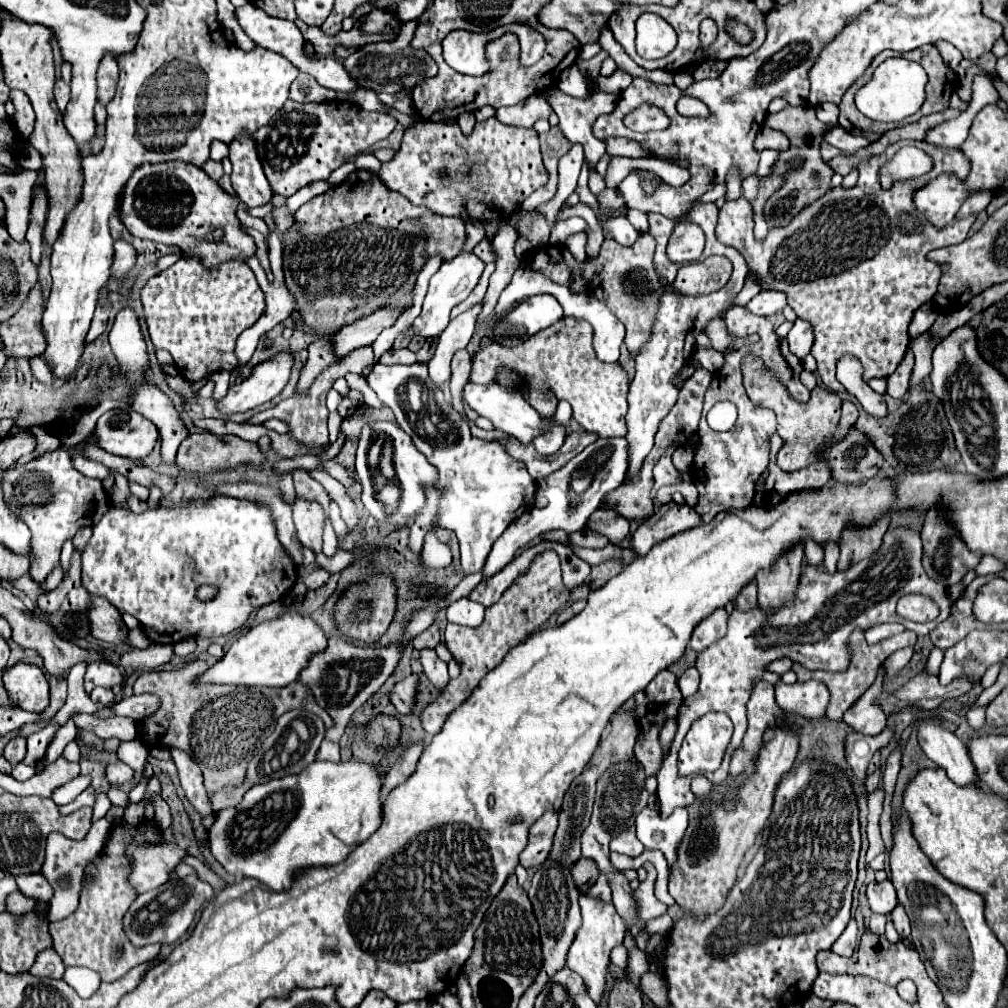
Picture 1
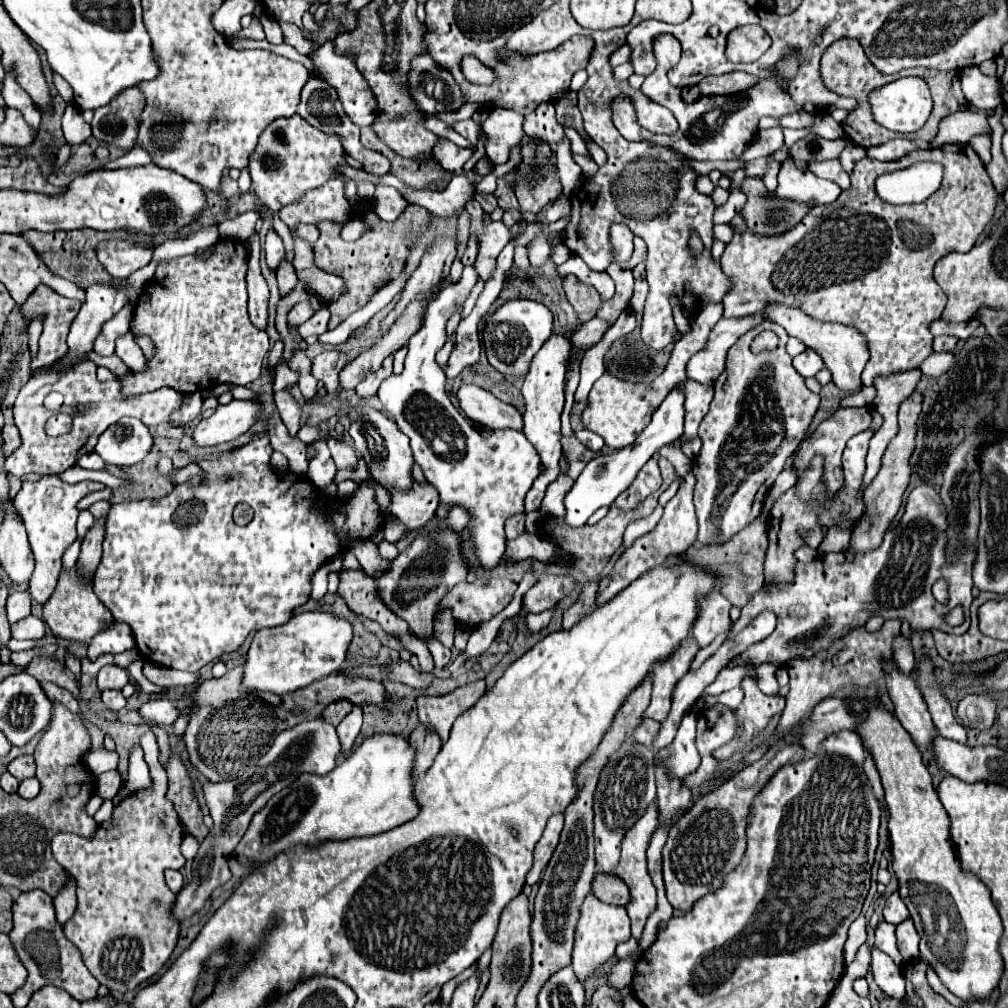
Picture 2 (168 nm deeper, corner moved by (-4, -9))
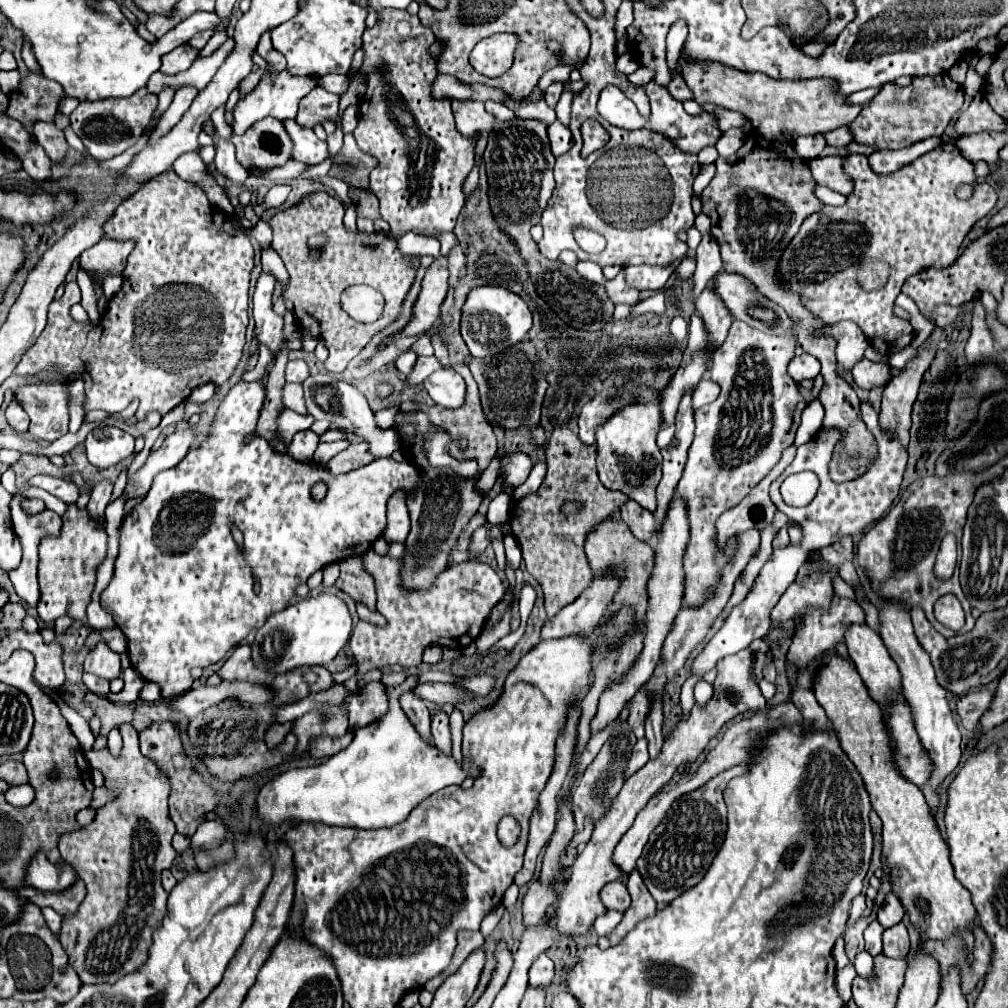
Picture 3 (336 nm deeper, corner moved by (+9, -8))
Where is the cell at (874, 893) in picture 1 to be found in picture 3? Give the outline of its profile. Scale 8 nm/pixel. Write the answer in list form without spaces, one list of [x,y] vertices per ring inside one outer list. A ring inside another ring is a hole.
[[[888,893],[884,905],[882,905],[880,911],[878,911],[878,921],[880,921],[880,925],[882,925],[884,929],[888,929],[888,927],[900,923],[902,917],[904,917],[904,907],[900,905],[900,899],[898,899],[894,893]]]

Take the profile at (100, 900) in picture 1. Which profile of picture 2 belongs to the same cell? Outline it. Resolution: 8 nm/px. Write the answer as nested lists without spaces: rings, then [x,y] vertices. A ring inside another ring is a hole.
[[[151,730],[141,736],[141,748],[153,776],[153,788],[137,790],[121,804],[117,804],[111,820],[99,824],[95,836],[81,838],[75,834],[57,834],[51,842],[57,862],[77,880],[79,906],[73,918],[63,926],[63,932],[67,940],[73,942],[83,954],[87,970],[99,980],[99,984],[107,986],[113,994],[125,994],[129,990],[135,990],[141,982],[157,974],[169,960],[179,936],[179,922],[169,916],[169,906],[173,904],[175,894],[167,888],[163,872],[167,868],[183,868],[185,858],[179,850],[183,832],[173,804],[169,804],[169,800],[165,798],[167,774],[159,764],[159,744]]]

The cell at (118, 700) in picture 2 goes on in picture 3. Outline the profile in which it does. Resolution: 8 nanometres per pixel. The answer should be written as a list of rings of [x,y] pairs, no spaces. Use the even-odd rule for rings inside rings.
[[[84,673],[84,683],[96,695],[106,695],[110,691],[110,681],[106,681],[98,675],[92,675],[92,673]]]

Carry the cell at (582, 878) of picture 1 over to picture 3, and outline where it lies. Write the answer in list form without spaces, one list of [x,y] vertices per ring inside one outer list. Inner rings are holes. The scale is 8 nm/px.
[[[612,881],[604,885],[604,889],[600,891],[600,899],[608,909],[616,909],[616,911],[626,911],[630,903],[628,889],[622,881]]]

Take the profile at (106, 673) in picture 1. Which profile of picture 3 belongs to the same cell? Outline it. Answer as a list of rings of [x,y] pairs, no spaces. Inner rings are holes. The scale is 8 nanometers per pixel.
[[[100,641],[90,653],[86,655],[84,661],[84,671],[94,673],[104,679],[116,679],[120,673],[120,655],[114,653],[106,641]]]

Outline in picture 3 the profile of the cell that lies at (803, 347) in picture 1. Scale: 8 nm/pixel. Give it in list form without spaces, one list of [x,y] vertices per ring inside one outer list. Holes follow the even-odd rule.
[[[802,353],[792,359],[792,363],[788,365],[788,373],[798,383],[804,379],[816,379],[816,375],[820,373],[820,363],[816,363],[816,359],[812,359],[812,355]]]

